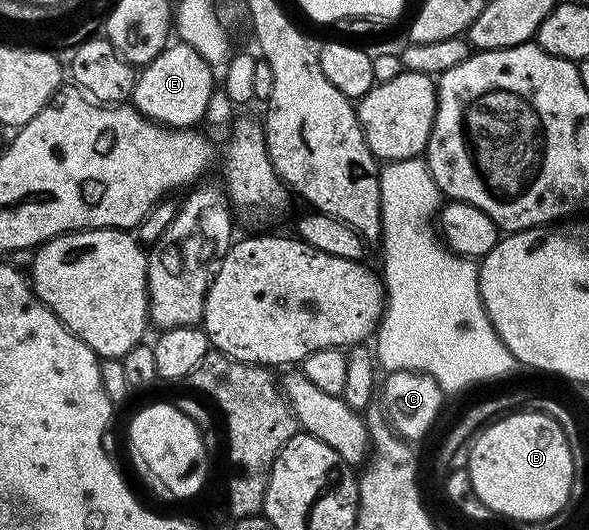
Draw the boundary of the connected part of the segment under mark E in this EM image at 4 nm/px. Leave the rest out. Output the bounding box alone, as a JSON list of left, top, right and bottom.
[130,40,217,128]

